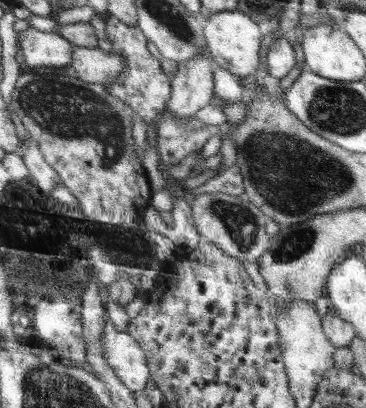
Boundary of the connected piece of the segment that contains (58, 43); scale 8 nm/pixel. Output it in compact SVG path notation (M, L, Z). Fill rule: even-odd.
M29 28L17 34L29 67L73 65L77 46L60 32Z

